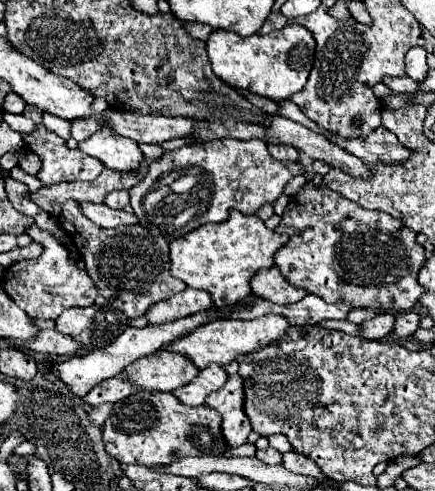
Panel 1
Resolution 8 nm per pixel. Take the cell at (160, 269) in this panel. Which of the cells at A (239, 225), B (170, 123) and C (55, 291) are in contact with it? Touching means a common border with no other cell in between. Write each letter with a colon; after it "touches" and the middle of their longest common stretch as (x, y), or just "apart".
A: touches (169, 267)
B: apart
C: touches (92, 281)

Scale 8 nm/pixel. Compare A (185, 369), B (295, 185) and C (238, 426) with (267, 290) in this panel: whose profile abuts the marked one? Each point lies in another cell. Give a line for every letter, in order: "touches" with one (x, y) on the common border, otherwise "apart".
A: apart
B: apart
C: apart

